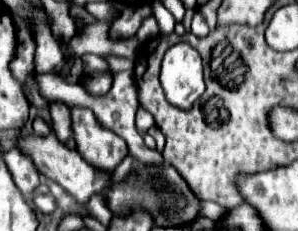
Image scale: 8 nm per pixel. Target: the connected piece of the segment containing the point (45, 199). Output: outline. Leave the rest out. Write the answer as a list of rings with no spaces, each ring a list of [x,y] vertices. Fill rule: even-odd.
[[[39,194],[39,196],[35,196],[33,204],[35,204],[37,210],[41,210],[45,214],[49,214],[49,212],[55,210],[55,200],[53,200],[51,194]]]

